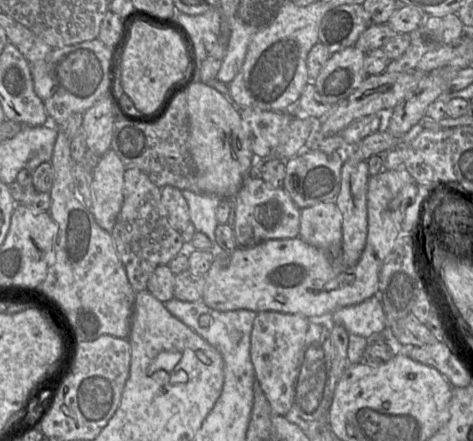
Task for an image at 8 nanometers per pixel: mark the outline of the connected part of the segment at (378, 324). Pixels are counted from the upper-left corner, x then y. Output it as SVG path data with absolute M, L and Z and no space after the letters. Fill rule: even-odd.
M377 296L356 305L336 309L332 313L332 322L344 327L349 334L364 338L382 333L387 327L382 303Z

